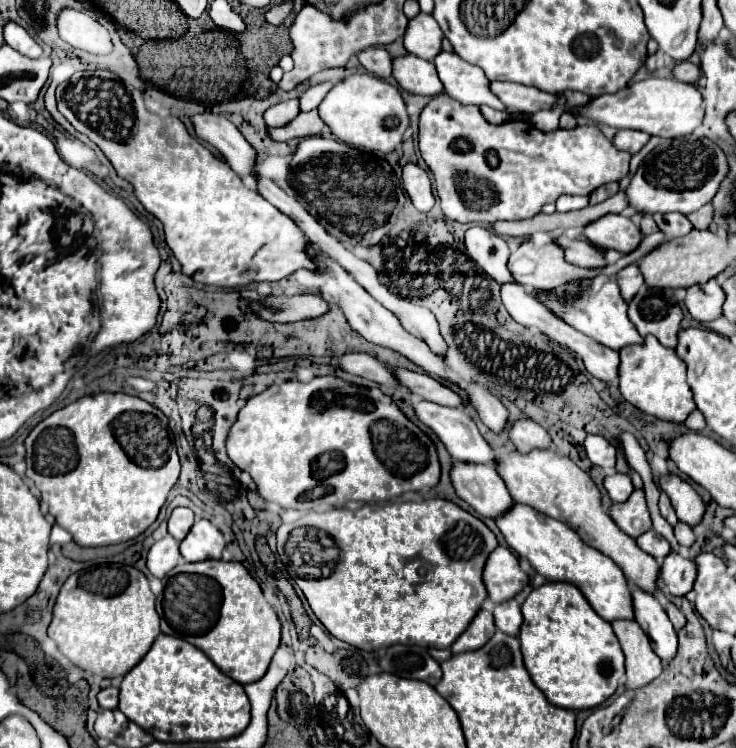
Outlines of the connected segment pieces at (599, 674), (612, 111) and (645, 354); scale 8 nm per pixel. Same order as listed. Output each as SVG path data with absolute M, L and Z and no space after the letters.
M546 582L538 588L532 588L532 592L522 604L522 616L524 616L524 622L520 626L518 638L522 644L524 666L530 672L534 684L544 692L550 704L568 708L568 710L588 710L588 708L600 706L616 692L618 682L624 676L624 654L620 650L618 638L614 636L610 622L602 620L602 616L598 616L592 610L588 600L574 584Z
M646 78L634 82L614 94L602 94L592 100L588 106L582 106L584 116L592 118L598 124L608 124L616 128L642 130L662 138L678 138L694 132L704 118L702 94L694 84L678 82L676 78Z
M646 336L644 344L630 344L622 348L618 380L622 396L650 416L684 422L694 410L694 398L686 382L686 364L678 358L676 350L662 346L654 336Z

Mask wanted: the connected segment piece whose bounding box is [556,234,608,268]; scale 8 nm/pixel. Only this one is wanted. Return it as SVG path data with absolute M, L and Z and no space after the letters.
M560 234L556 238L556 242L564 246L566 260L570 260L572 264L578 264L584 268L604 268L608 264L604 250L600 250L598 246L594 246L588 240L576 240L574 242L574 240L568 240L564 234Z

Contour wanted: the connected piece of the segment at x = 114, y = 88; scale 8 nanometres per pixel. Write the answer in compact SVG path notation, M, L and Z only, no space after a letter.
M108 70L76 72L68 82L58 86L56 100L60 114L78 132L86 134L94 144L98 144L98 148L116 168L118 176L134 186L134 194L142 206L162 222L166 244L182 264L182 272L192 276L196 282L220 288L236 288L262 280L282 280L300 268L318 268L312 256L306 252L306 236L292 218L284 216L260 194L246 188L224 160L216 158L206 146L186 132L178 118L160 118L148 112L142 102L142 94L136 88L126 86L116 74Z

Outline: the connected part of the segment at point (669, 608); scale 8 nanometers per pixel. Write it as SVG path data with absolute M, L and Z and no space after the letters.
M668 602L666 604L666 612L668 612L668 618L670 618L670 622L674 624L674 628L676 630L680 630L684 624L686 624L686 618L684 618L684 614L672 604L672 602Z

